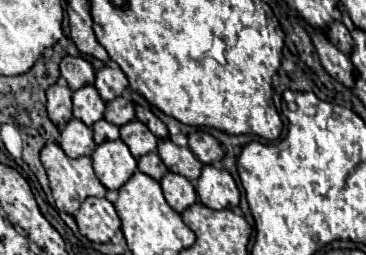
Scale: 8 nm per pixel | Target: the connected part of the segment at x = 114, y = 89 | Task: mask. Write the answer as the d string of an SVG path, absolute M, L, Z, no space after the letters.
M103 66L95 76L95 88L99 90L99 94L105 102L111 102L117 96L121 96L127 86L129 86L127 76L119 68Z

